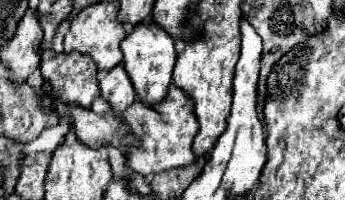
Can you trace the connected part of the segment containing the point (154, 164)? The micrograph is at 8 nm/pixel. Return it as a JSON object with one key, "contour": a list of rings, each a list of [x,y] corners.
{"contour":[[[174,83],[168,89],[164,103],[158,103],[156,107],[146,107],[144,103],[140,103],[136,99],[120,115],[128,123],[128,127],[136,135],[136,139],[140,141],[140,147],[132,147],[130,155],[128,155],[128,167],[132,167],[134,171],[140,171],[142,175],[150,175],[150,173],[168,171],[174,167],[192,165],[198,159],[198,155],[194,155],[194,151],[192,151],[192,139],[196,137],[196,131],[198,131],[194,103],[192,103],[192,97],[186,95]]]}

